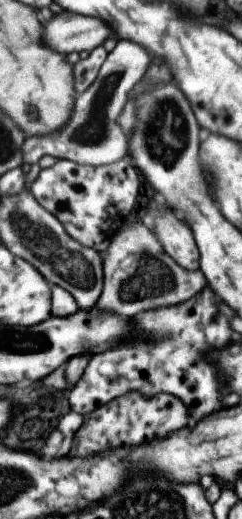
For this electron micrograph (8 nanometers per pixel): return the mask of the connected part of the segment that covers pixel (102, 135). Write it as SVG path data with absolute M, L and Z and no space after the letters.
M119 40L115 48L107 54L105 60L101 63L95 80L89 85L87 90L80 92L75 97L73 110L65 126L61 126L57 132L45 134L45 136L30 136L24 138L21 144L21 162L22 164L33 164L49 154L53 158L65 159L81 165L105 166L117 160L129 156L127 148L127 138L117 124L117 116L121 114L127 94L131 88L143 76L147 70L149 56L143 52L133 42Z

